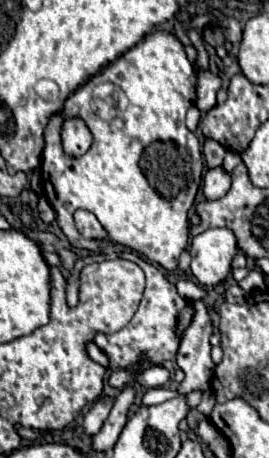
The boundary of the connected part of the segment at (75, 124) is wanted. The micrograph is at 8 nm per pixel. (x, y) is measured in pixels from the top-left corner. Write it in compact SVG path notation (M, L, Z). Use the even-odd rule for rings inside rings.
M66 120L62 128L62 144L66 154L70 156L80 156L90 148L90 132L82 120Z

